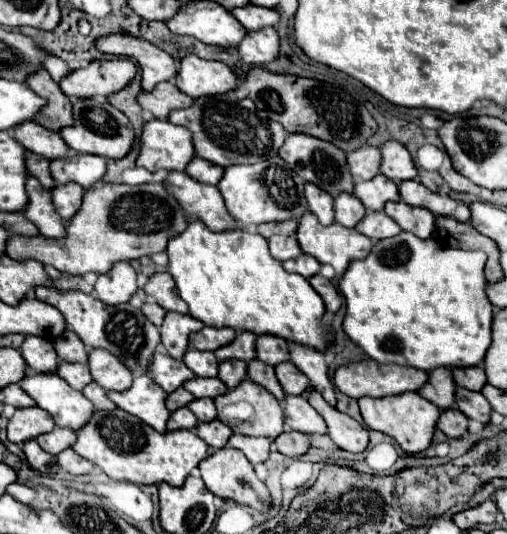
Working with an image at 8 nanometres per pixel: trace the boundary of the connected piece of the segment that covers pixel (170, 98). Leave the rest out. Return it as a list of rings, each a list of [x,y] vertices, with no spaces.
[[[159,83],[151,93],[139,95],[139,105],[157,119],[167,119],[171,111],[193,105],[193,99],[181,93],[173,83]]]

